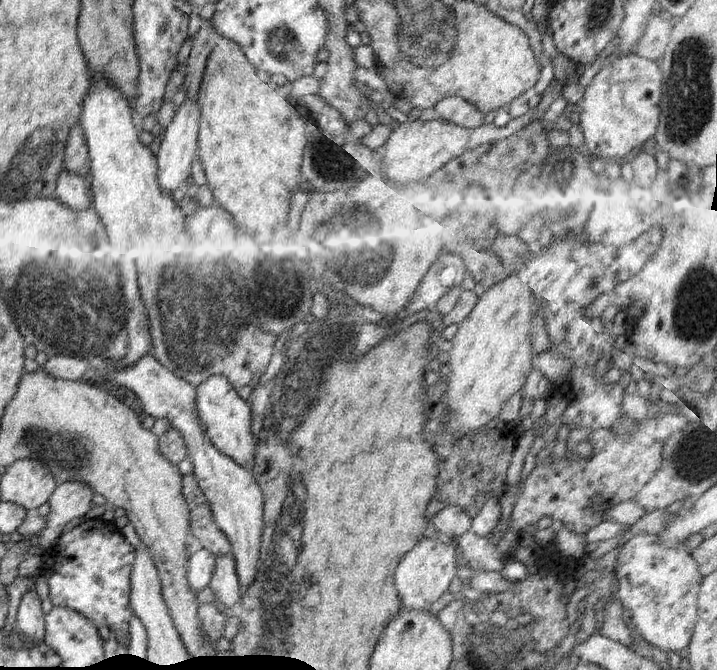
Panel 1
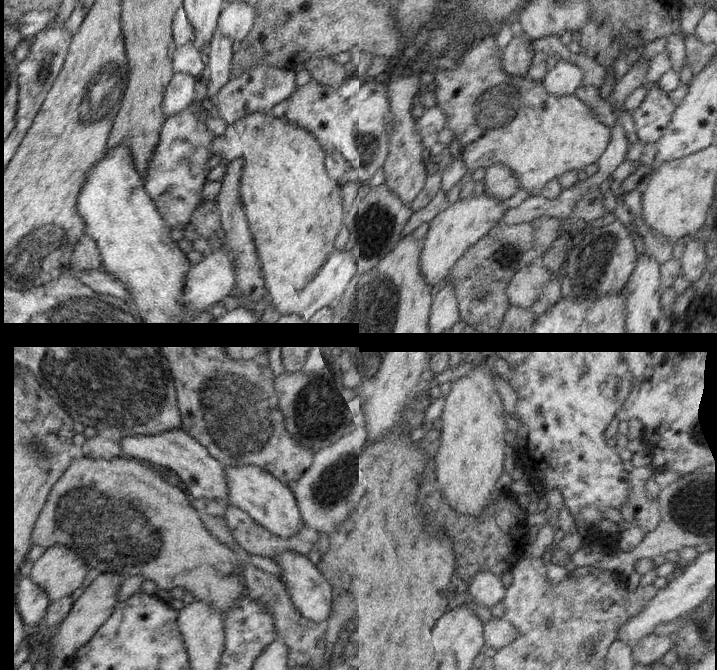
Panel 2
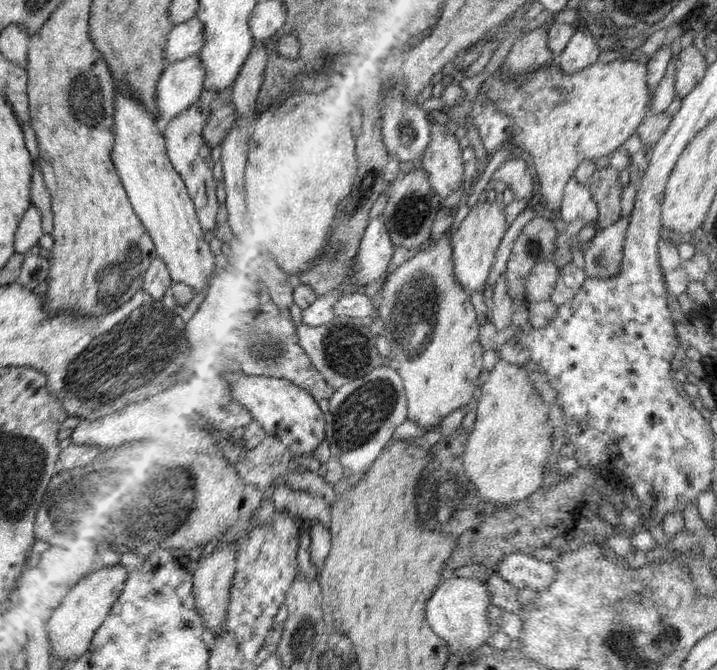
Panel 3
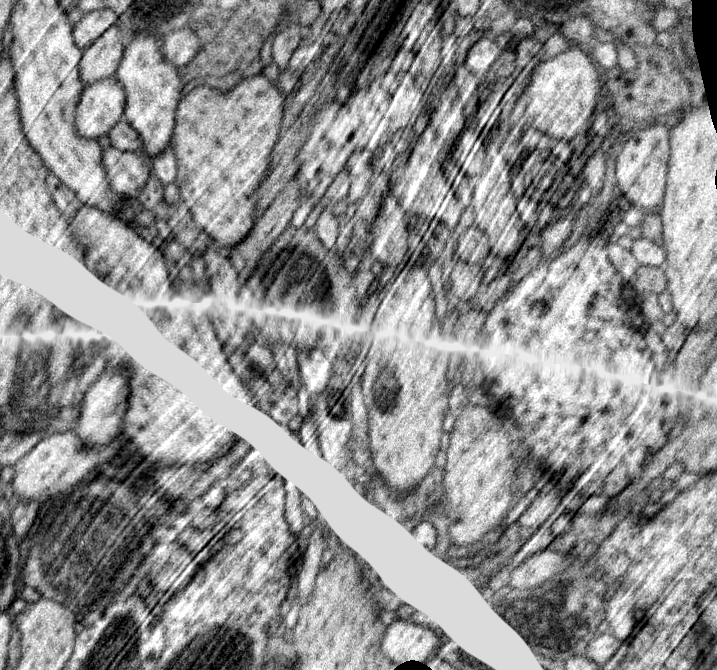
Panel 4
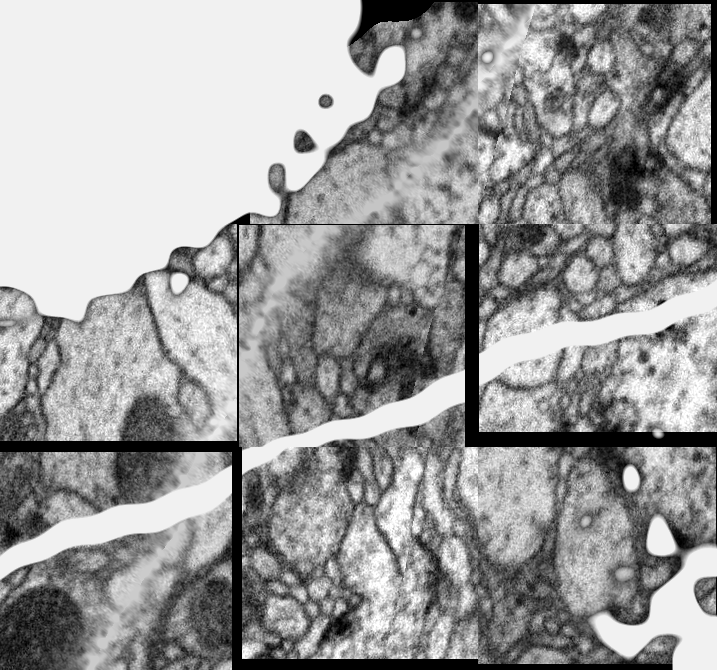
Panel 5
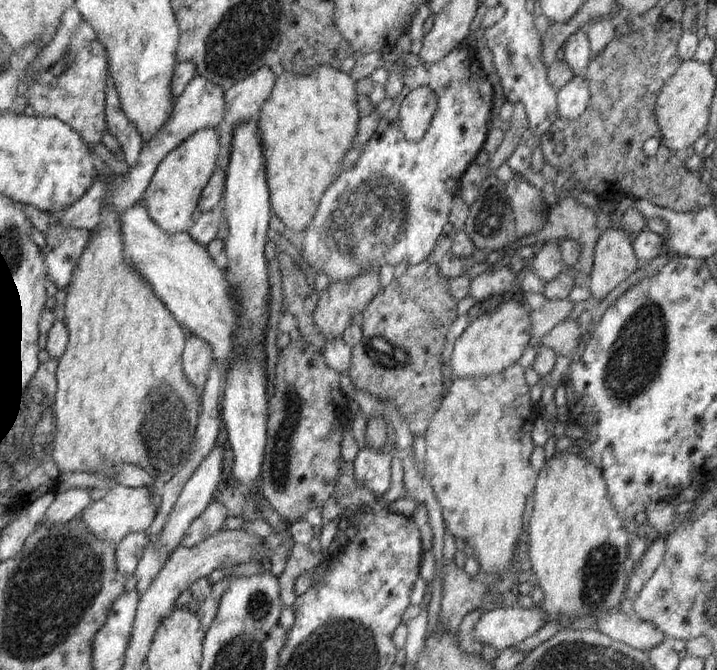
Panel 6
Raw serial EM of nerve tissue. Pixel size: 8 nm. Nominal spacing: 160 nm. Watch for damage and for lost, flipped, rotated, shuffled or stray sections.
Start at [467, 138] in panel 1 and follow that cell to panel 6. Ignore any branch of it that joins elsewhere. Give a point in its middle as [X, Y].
[496, 341]

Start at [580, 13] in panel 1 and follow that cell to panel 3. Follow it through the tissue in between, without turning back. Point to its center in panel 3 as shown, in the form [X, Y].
[691, 68]

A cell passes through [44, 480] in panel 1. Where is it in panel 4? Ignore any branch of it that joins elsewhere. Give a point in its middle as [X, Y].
[47, 630]

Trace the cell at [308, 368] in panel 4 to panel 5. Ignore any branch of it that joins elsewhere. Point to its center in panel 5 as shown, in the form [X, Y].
[394, 516]

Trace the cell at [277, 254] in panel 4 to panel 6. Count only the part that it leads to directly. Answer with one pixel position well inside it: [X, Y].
[406, 326]

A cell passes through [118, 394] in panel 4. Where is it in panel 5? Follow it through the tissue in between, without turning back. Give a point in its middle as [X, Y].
[219, 515]

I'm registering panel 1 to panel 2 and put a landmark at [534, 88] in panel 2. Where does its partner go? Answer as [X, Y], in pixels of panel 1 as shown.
[476, 20]

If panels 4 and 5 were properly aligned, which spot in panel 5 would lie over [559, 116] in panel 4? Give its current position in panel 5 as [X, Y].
[686, 150]

